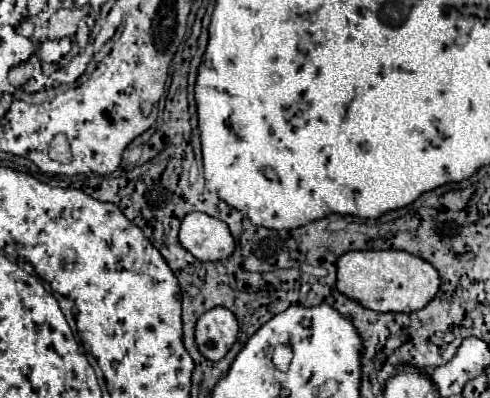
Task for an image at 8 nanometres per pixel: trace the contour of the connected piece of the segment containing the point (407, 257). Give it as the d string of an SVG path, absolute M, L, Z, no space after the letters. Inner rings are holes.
M398 250L346 252L336 262L336 288L346 298L374 312L414 312L424 308L438 292L438 272L422 258Z

